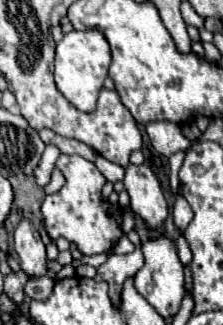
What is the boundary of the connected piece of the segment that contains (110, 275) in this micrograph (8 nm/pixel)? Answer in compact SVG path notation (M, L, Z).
M139 248L131 254L111 254L107 262L103 262L97 268L97 282L107 282L109 284L109 298L115 308L121 306L121 292L123 292L123 282L131 276L137 274L137 270L143 266L143 254Z

